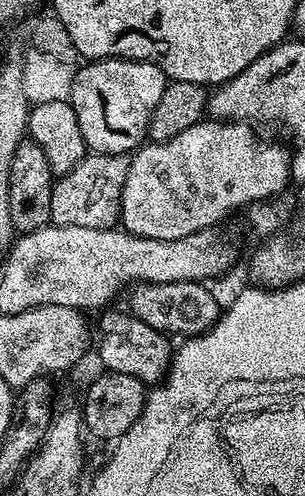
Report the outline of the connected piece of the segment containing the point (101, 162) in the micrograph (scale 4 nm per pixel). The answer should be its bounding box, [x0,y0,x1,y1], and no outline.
[50,153,129,229]

